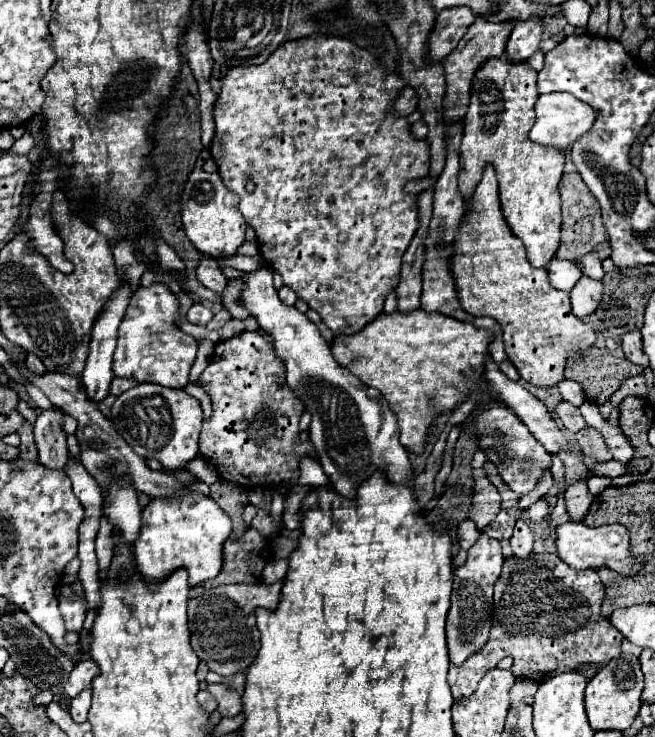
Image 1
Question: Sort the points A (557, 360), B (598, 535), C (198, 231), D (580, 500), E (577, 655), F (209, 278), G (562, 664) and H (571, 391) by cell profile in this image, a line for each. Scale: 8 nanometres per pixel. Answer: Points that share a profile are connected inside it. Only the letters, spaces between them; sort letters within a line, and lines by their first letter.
A
B
C
D
E G
F
H

